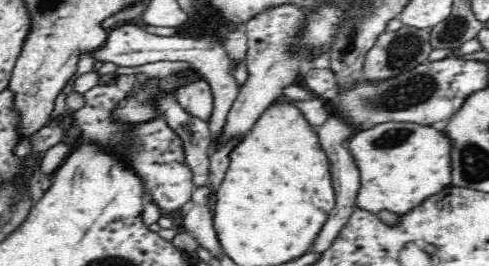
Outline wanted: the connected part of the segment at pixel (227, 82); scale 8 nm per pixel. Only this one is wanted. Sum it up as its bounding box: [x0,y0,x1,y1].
[89,24,242,155]

